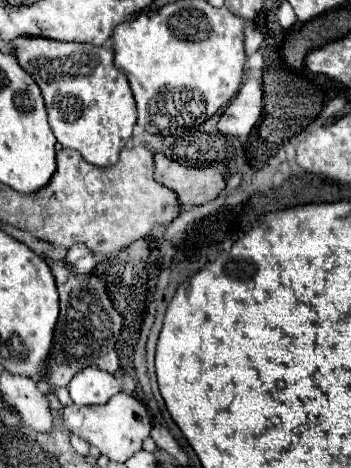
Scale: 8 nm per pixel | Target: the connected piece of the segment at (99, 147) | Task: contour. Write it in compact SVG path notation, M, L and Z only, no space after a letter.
M16 38L16 58L20 66L36 80L42 90L48 120L54 130L58 144L64 148L78 150L82 158L94 166L114 166L118 162L120 150L132 136L132 128L136 124L136 104L126 84L126 76L114 66L114 52L106 46L78 44L78 42L56 42L48 38Z

